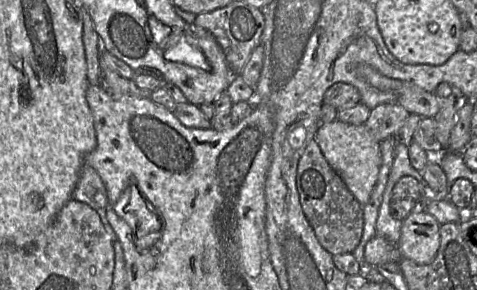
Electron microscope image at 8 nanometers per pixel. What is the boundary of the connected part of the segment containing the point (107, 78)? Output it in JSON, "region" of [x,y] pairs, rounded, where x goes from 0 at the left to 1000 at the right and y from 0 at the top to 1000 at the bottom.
{"region":[[[214,190],[208,200],[208,241],[208,293],[239,341],[256,334],[314,338],[314,314],[291,303],[279,276],[260,269],[233,238]]]}

